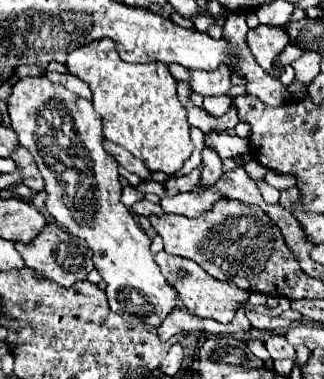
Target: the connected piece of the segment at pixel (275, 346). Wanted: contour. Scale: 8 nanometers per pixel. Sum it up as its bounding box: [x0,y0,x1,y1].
[264,336,296,362]

